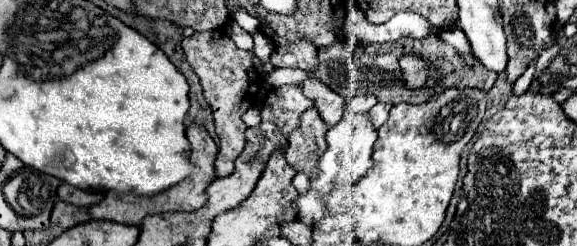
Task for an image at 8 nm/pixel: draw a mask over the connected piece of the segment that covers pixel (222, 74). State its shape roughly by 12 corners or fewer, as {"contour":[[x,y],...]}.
{"contour":[[222,30],[182,48],[212,108],[220,152],[214,174],[234,170],[246,144],[242,114],[258,90],[254,54]]}

